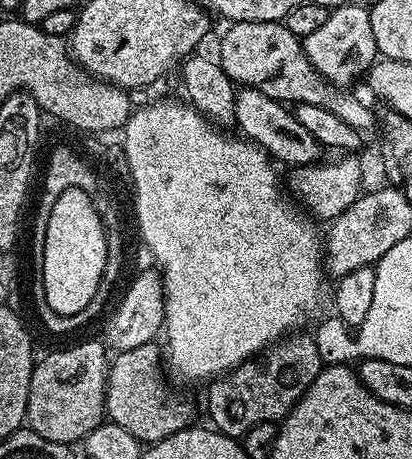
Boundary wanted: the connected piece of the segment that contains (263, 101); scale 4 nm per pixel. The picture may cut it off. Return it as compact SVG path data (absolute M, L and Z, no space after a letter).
M243 86L238 89L235 96L233 122L235 126L238 126L236 129L248 141L260 146L270 159L276 160L278 163L286 162L286 167L312 166L322 157L323 147L317 142L315 136L303 128L294 111L286 103L276 102L271 96L263 96L263 92L259 92L250 86Z

